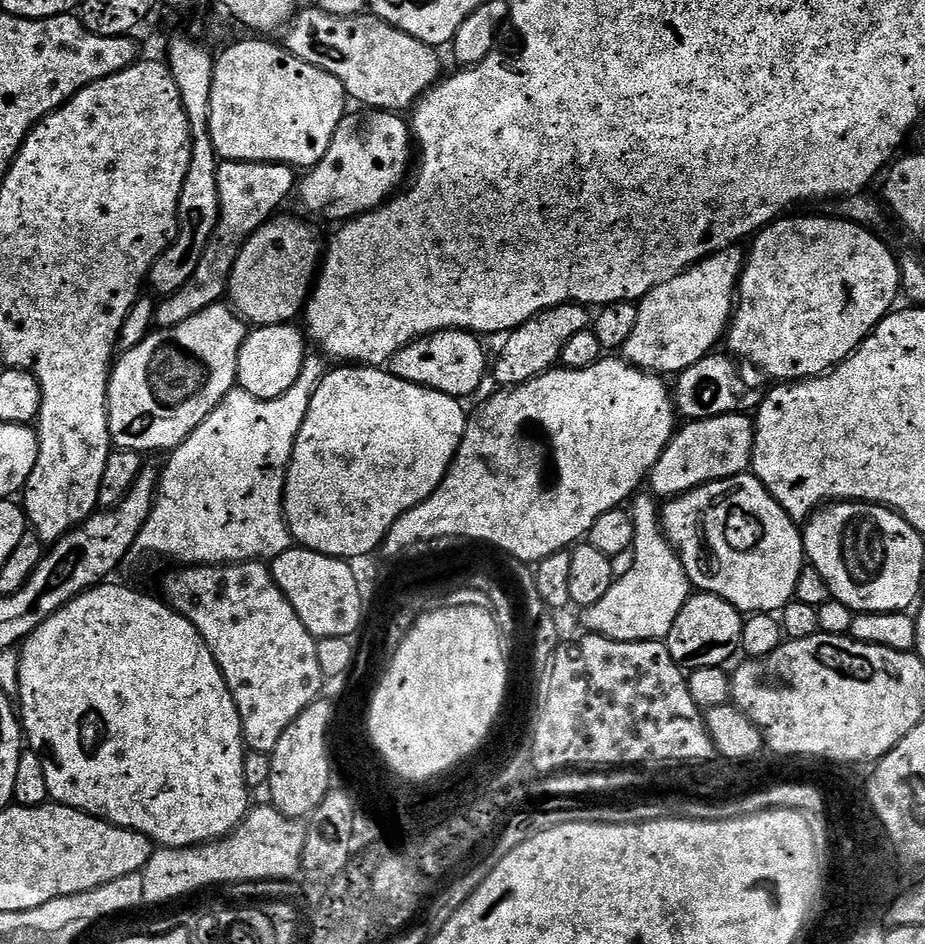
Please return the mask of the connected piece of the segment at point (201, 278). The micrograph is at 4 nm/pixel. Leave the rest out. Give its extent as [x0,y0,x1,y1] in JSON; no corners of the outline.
[156,160,298,328]

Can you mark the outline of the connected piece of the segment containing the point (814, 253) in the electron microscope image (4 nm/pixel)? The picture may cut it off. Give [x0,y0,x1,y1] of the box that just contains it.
[726,216,902,382]

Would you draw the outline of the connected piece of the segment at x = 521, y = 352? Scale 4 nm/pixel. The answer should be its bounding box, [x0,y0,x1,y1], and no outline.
[490,304,590,389]

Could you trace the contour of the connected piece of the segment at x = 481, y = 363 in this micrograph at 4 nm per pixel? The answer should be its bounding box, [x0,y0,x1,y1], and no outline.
[386,328,490,396]

